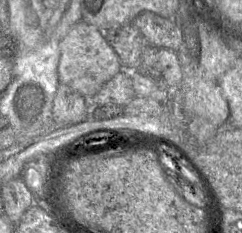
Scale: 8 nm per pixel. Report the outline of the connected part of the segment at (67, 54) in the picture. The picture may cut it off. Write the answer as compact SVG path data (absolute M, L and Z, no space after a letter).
M80 20L74 24L59 43L59 82L90 99L102 86L123 69L121 61L105 39L104 32Z

